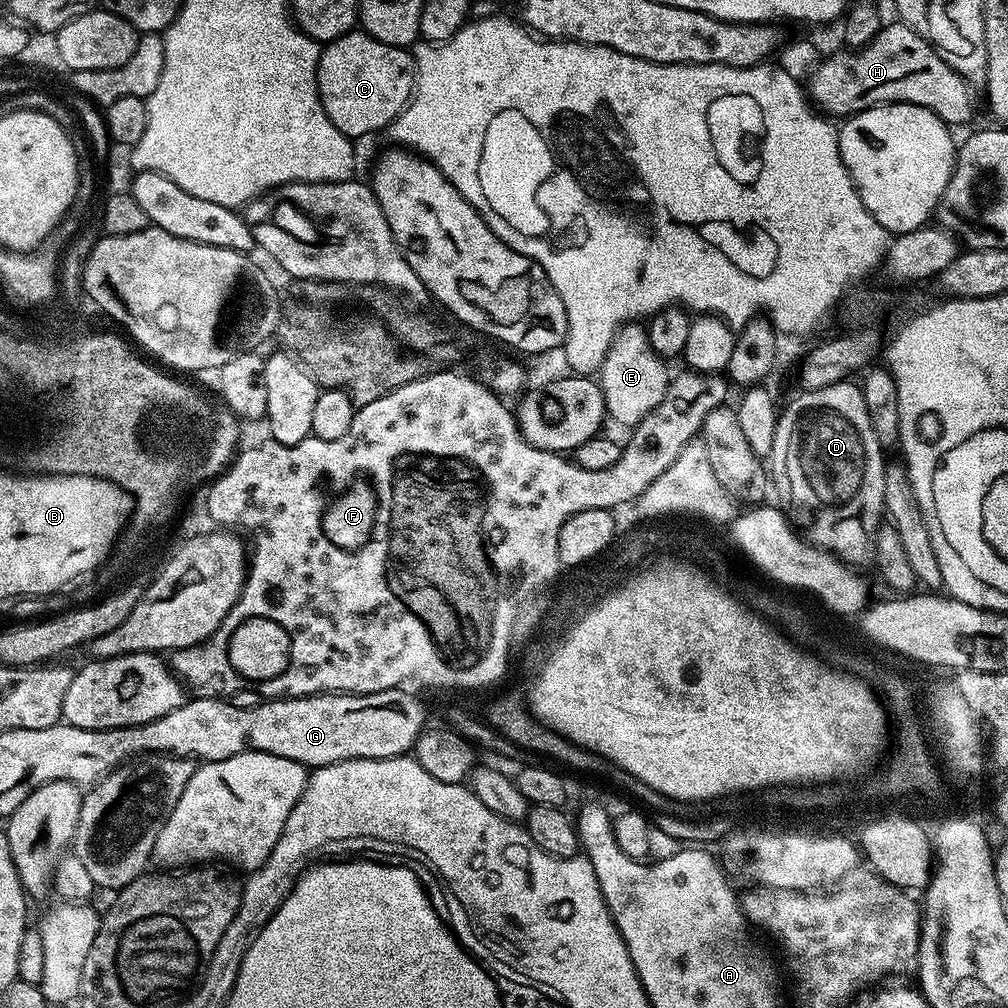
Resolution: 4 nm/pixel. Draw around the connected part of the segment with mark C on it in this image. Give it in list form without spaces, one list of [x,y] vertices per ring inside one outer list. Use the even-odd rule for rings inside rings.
[[[367,34],[356,35],[325,43],[316,75],[322,106],[344,138],[385,131],[403,114],[416,90],[416,61],[411,51],[391,48]]]

